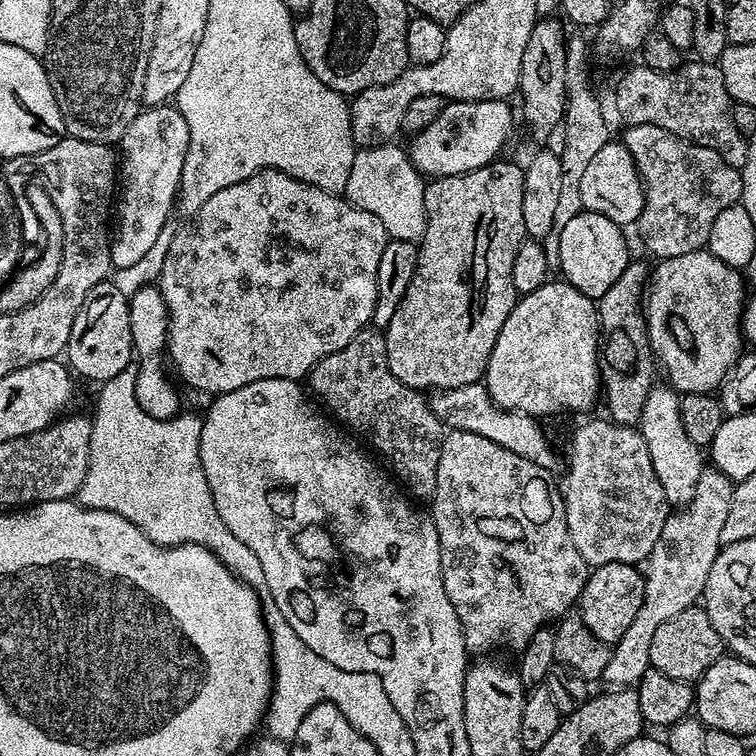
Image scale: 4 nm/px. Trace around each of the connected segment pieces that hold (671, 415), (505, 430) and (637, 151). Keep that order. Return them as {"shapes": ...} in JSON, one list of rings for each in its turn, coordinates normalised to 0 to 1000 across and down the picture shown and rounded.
{"shapes":[[[[878,505],[864,507],[857,516],[854,537],[849,540],[845,569],[854,590],[860,595],[860,608],[865,611],[865,624],[876,638],[876,648],[881,653],[885,668],[909,669],[918,648],[923,643],[923,632],[934,619],[934,603],[927,589],[919,587],[907,574],[902,563],[899,546],[899,524],[893,513]]],[[[639,507],[590,513],[578,517],[573,524],[577,525],[570,525],[571,541],[589,567],[638,574],[638,579],[648,579],[648,585],[659,585],[659,590],[680,595],[680,601],[706,611],[713,619],[734,620],[735,603],[730,599],[724,579],[720,578],[720,566],[714,562],[718,560],[710,552],[698,550],[693,545],[660,540],[648,526],[646,515]]],[[[837,164],[824,172],[827,175],[823,189],[841,212],[841,221],[852,245],[852,276],[844,292],[844,303],[847,302],[847,312],[852,316],[853,325],[868,341],[892,341],[927,332],[939,315],[939,299],[944,299],[944,288],[950,288],[950,283],[955,283],[960,272],[980,269],[980,224],[966,220],[966,214],[960,214],[955,204],[897,183],[886,177],[886,172],[876,172],[876,167]]]]}

